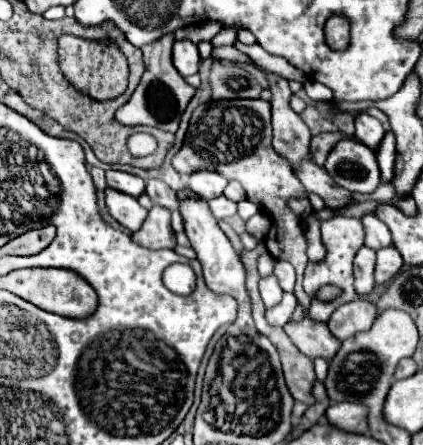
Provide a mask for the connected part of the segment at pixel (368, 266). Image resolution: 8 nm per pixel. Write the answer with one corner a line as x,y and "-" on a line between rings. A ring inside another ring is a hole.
362,246
354,258
354,288
360,296
366,296
374,290
374,262
376,262
376,252

